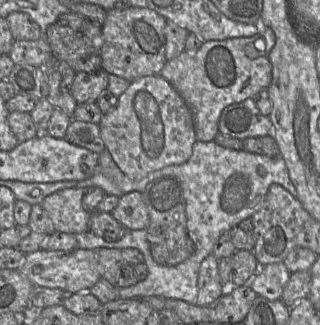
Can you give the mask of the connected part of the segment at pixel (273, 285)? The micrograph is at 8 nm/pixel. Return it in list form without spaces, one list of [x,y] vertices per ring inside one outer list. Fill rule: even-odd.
[[[283,262],[260,266],[249,286],[259,295],[268,300],[281,299],[283,289],[290,278],[291,272]]]

